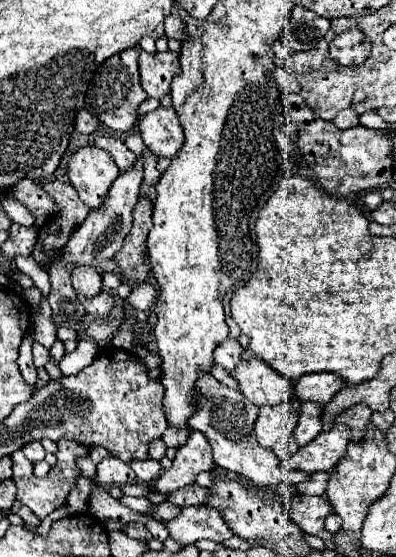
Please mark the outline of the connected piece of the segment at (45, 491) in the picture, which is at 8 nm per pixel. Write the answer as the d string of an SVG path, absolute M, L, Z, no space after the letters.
M62 439L58 443L58 461L44 479L36 475L16 479L18 499L22 499L22 503L28 505L38 519L44 519L54 509L66 503L66 497L74 487L74 479L80 475L74 459L84 455L88 455L88 447L82 447L76 441Z

